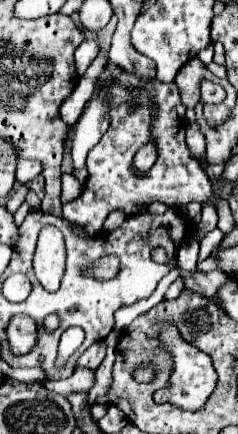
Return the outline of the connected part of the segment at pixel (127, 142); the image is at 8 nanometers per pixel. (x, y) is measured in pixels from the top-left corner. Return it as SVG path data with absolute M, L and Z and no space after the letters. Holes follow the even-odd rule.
M119 69L119 77L107 87L107 103L111 125L87 155L89 179L83 193L63 205L63 217L67 221L87 227L87 233L93 235L101 231L103 221L113 209L125 211L125 215L135 215L141 205L151 201L185 207L191 201L203 203L211 195L211 181L203 173L201 165L195 159L189 159L185 145L185 121L177 115L179 93L175 83L163 83L159 79L145 81L135 73ZM153 99L159 107L157 113L149 105ZM149 141L157 143L159 159L149 171L137 175L133 173L133 157Z

